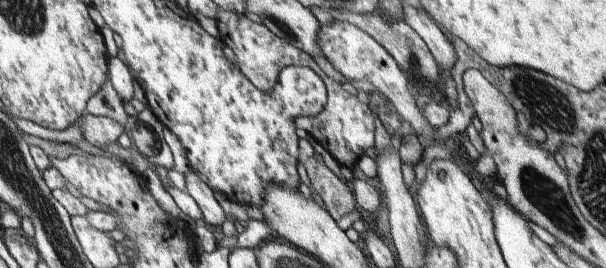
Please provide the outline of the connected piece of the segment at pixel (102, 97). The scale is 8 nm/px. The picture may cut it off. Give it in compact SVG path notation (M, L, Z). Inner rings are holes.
M108 73L107 79L105 80L105 83L101 86L101 89L99 89L99 91L95 95L93 95L91 99L88 99L84 115L89 114L94 116L110 117L111 119L117 120L119 123L121 123L121 125L123 125L123 127L125 127L125 122L127 121L127 117L130 114L130 108L115 91L115 88L113 87L113 84L108 77Z

